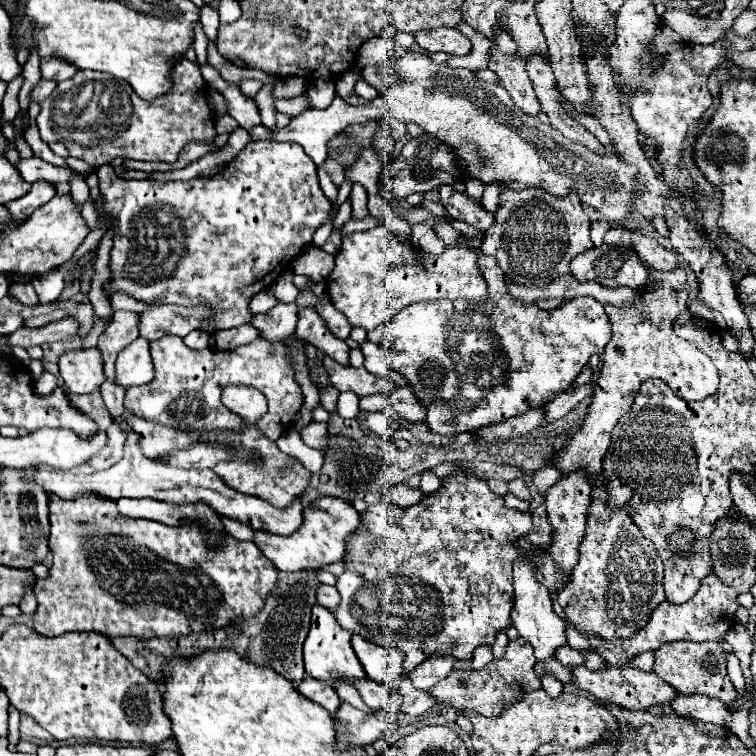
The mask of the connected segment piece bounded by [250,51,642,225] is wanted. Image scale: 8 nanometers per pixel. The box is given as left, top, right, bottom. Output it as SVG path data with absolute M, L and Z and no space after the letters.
M406 51L396 57L394 79L394 85L368 105L348 109L348 103L336 95L328 109L308 109L292 117L284 129L268 129L262 123L252 127L250 139L298 143L316 165L322 165L328 157L326 143L336 133L352 123L392 117L402 123L416 123L426 133L452 145L456 157L460 157L460 165L466 169L466 177L476 177L484 183L502 181L504 187L510 189L542 187L558 197L576 189L580 201L600 211L612 225L622 223L632 213L632 193L642 191L642 185L634 181L638 173L636 167L620 163L616 153L600 157L584 149L584 145L568 141L558 129L552 129L552 125L516 109L502 85L484 83L474 71L448 67L446 61L434 63L424 51Z

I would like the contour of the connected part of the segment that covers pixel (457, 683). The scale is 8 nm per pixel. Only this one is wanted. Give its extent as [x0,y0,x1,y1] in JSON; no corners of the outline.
[428,637,540,717]

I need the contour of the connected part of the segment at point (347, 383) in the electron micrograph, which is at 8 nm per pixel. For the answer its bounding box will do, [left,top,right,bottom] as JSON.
[324,355,396,397]

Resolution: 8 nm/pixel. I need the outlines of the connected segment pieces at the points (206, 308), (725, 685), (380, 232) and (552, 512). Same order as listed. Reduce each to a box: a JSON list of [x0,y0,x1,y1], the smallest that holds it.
[[140,305,214,341],[654,641,736,705],[326,225,488,331],[546,473,590,577]]

